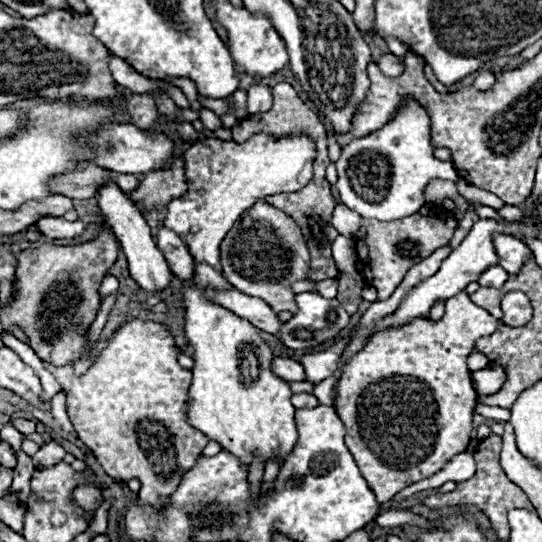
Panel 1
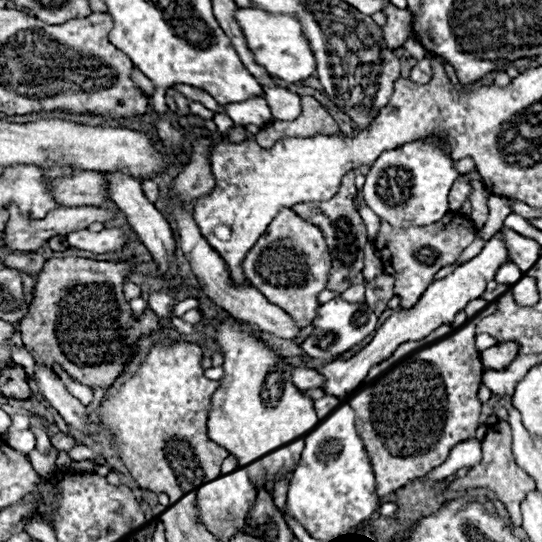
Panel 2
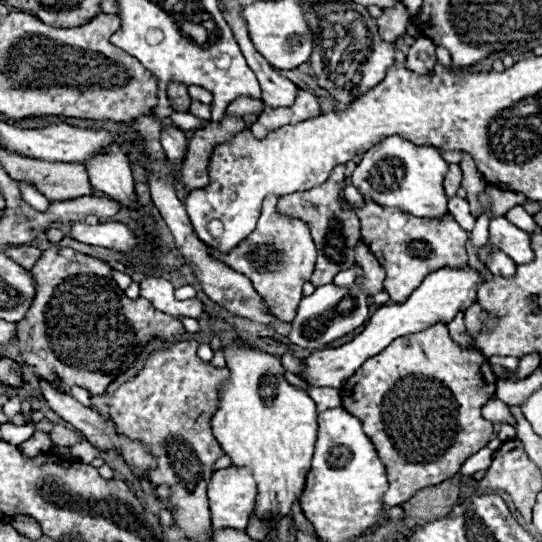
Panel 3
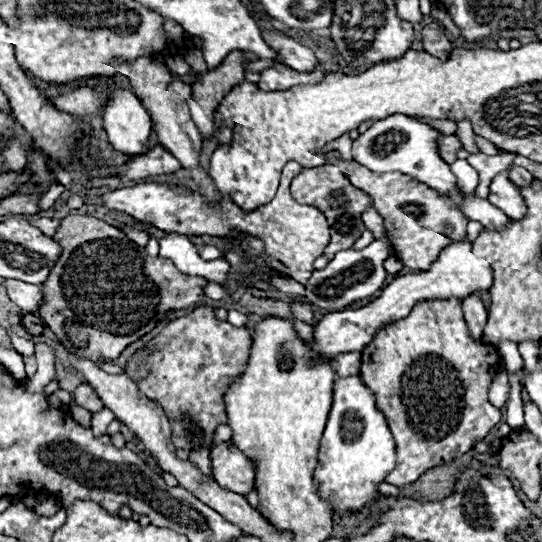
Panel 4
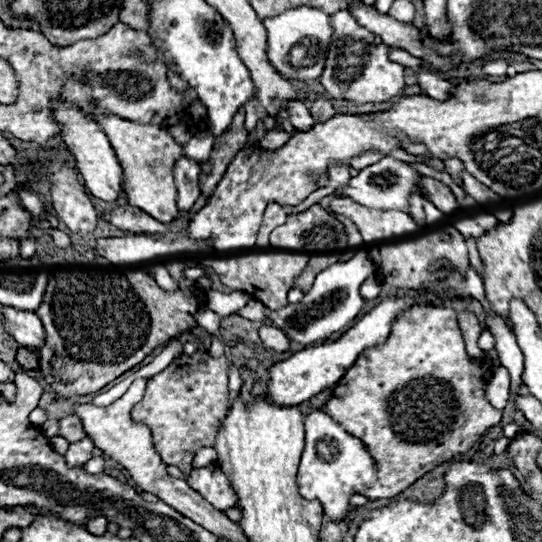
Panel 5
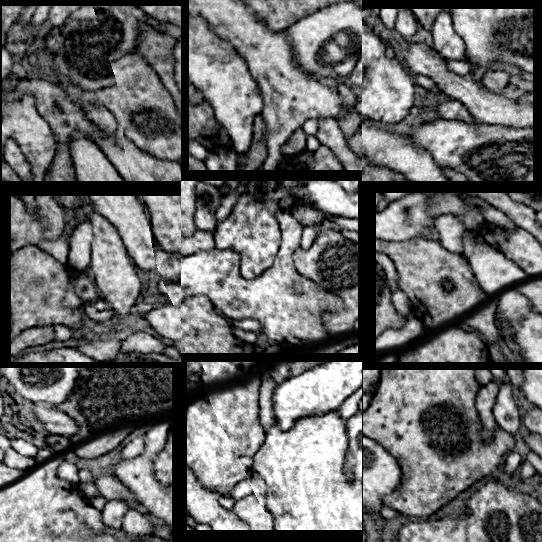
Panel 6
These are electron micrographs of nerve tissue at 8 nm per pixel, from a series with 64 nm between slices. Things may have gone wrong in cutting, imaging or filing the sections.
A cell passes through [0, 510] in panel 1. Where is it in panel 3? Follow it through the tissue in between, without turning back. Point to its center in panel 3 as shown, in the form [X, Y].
[26, 526]

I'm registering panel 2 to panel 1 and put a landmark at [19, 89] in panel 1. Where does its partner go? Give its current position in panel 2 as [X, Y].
[36, 94]

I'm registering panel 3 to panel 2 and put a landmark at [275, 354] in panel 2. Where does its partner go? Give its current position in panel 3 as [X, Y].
[268, 342]

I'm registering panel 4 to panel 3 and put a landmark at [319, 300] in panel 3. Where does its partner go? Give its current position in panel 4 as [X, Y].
[335, 266]

